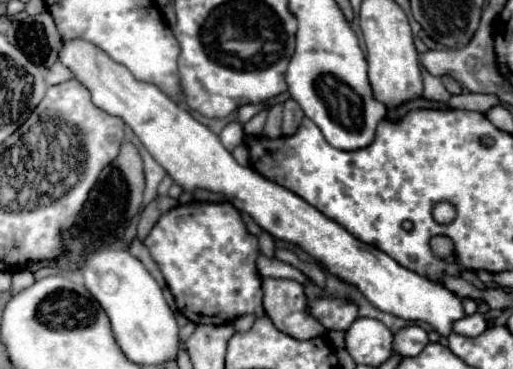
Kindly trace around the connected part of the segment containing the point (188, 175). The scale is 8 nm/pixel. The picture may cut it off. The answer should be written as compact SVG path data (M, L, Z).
M61 39L59 61L65 63L69 71L73 71L73 77L79 83L85 83L85 89L91 93L93 105L107 111L109 115L121 117L135 131L135 135L155 157L155 161L185 191L193 193L197 189L209 189L225 195L233 205L237 205L237 209L249 213L261 229L265 229L273 237L297 243L311 257L321 261L321 265L329 273L359 287L359 291L385 313L397 315L407 321L425 321L433 329L437 329L442 337L448 337L453 331L453 323L465 317L463 301L441 283L417 275L407 267L401 267L387 253L355 239L339 223L327 219L315 207L305 203L299 195L261 177L251 167L241 167L233 159L233 155L221 145L215 133L211 133L203 123L193 119L157 85L133 79L127 67L115 63L97 45L85 43L83 39Z

